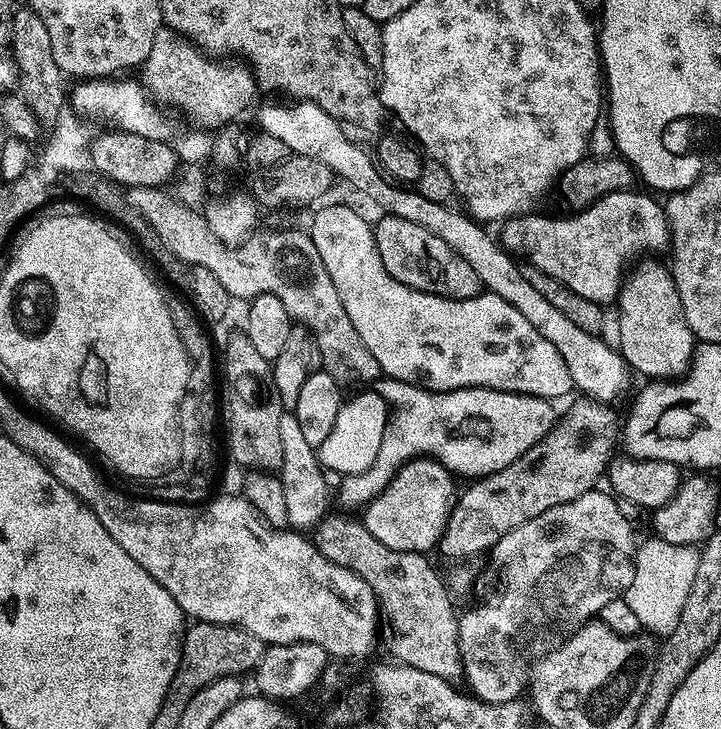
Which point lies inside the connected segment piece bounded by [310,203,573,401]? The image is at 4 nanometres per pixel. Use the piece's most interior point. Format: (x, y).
(433, 342)

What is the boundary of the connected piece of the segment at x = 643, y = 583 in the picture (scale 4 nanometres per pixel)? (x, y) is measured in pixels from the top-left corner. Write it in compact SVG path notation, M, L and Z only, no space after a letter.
M651 538L636 549L634 582L630 582L623 599L630 602L641 629L657 638L666 638L678 626L682 606L686 606L686 594L694 586L694 570L698 570L700 553L686 544L670 544L659 538Z

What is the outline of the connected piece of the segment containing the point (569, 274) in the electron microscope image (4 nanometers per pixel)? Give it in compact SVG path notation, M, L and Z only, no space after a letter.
M636 191L599 196L588 208L568 214L572 216L510 216L499 225L498 239L513 257L523 258L542 274L550 274L574 294L582 294L586 302L615 305L625 286L628 264L639 256L651 257L651 252L667 253L672 242L663 203L647 191Z

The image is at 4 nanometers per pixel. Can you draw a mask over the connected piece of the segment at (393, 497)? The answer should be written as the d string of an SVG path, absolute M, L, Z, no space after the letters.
M415 458L403 464L396 477L363 509L362 523L382 546L403 552L431 553L439 545L446 530L448 515L452 513L454 491L453 473L431 458Z

